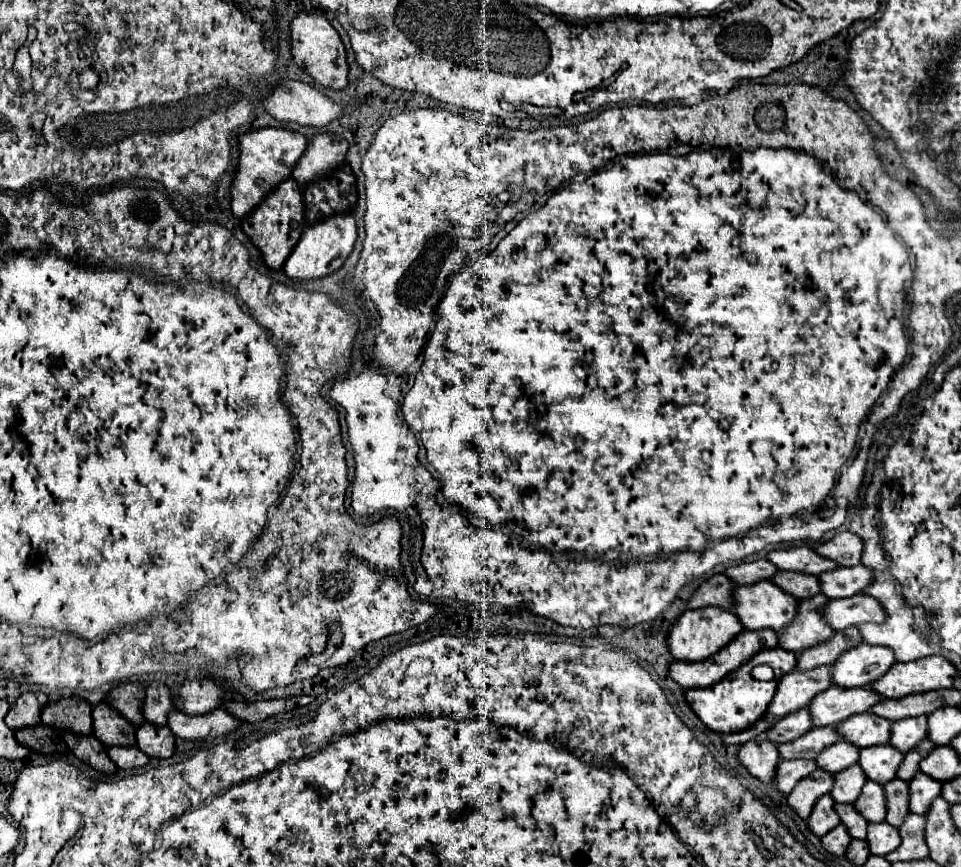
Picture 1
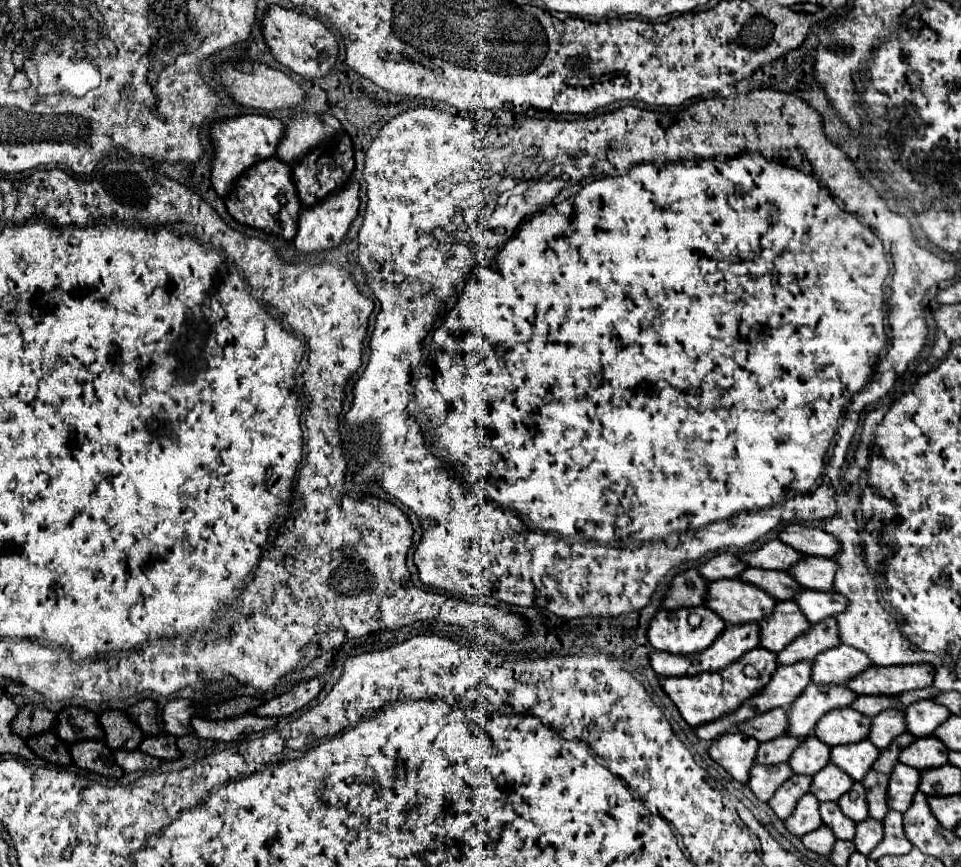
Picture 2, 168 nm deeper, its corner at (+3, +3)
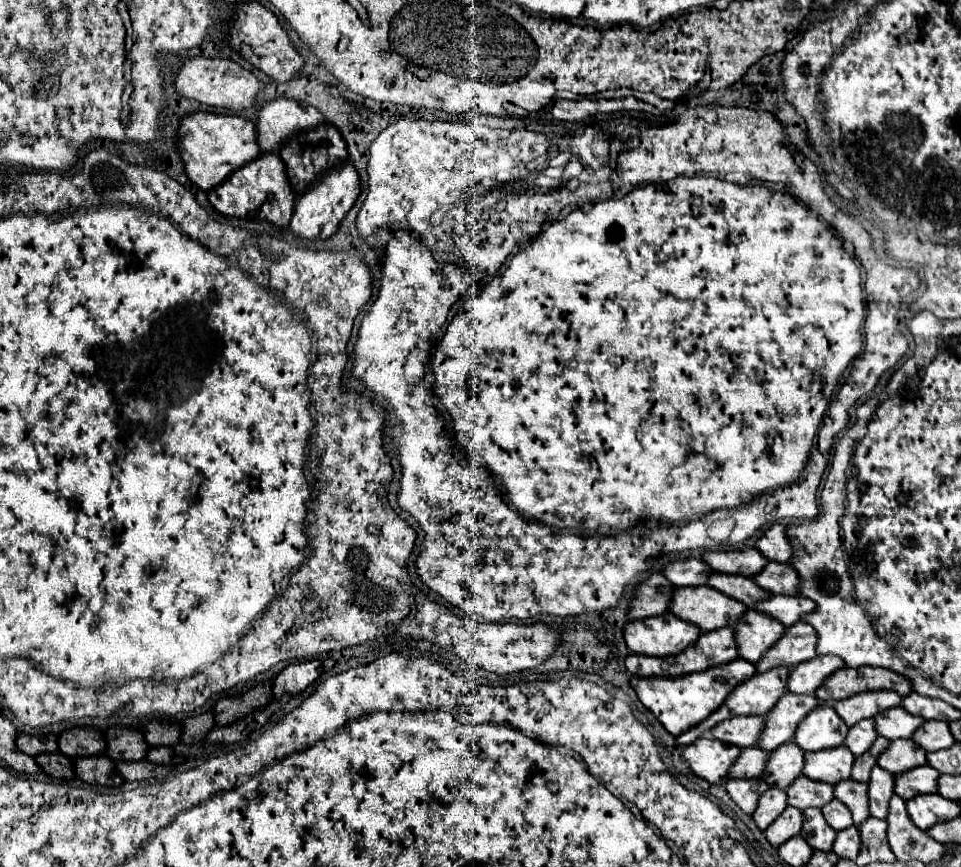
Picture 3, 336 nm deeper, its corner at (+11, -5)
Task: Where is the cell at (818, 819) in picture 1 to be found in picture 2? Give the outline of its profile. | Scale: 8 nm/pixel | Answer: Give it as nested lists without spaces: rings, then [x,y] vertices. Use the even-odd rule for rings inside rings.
[[[807,793],[799,799],[795,811],[783,821],[787,831],[791,835],[797,835],[797,837],[803,837],[805,833],[813,831],[813,829],[819,829],[823,823],[821,823],[821,815],[819,815],[819,801]]]

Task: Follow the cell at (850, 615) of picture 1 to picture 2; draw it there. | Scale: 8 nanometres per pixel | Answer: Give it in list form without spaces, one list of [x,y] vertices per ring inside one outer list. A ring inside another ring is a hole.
[[[803,589],[801,595],[797,595],[795,603],[799,603],[799,609],[807,615],[807,621],[813,625],[825,617],[845,611],[847,607],[847,599],[839,593],[809,591],[809,589]]]

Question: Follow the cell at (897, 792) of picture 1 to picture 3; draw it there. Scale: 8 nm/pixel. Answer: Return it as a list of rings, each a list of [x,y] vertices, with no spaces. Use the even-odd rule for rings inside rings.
[[[845,781],[835,785],[835,797],[843,801],[849,811],[853,813],[853,821],[859,825],[865,819],[869,819],[869,797],[867,797],[867,783],[859,781]]]

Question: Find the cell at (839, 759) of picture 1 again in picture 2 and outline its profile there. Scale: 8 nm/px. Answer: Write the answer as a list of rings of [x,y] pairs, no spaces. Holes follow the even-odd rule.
[[[807,735],[801,741],[801,747],[797,747],[797,751],[793,751],[793,755],[789,757],[789,767],[797,775],[815,775],[827,763],[829,763],[829,747],[813,735]]]

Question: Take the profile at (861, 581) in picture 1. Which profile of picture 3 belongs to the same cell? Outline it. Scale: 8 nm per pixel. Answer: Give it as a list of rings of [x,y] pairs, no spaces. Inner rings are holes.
[[[771,561],[759,575],[753,577],[759,587],[773,591],[773,595],[799,595],[801,579],[799,573],[787,563]]]

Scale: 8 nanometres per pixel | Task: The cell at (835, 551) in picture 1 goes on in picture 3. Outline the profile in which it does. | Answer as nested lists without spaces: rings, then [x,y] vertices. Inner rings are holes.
[[[771,525],[755,545],[767,559],[777,563],[789,563],[795,557],[795,545],[785,531],[785,525]]]

